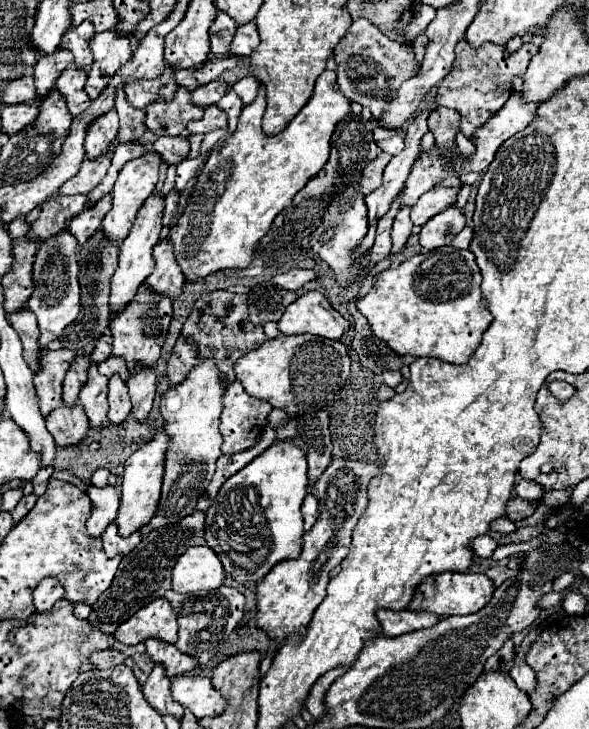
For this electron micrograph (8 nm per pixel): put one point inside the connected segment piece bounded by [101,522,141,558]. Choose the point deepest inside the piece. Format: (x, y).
(114, 544)

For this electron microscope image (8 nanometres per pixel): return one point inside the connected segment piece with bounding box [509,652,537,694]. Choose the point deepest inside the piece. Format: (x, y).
(523, 675)

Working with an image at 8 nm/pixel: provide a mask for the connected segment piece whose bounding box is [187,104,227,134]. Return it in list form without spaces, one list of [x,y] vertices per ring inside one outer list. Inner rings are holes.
[[[213,104],[213,106],[205,106],[205,114],[201,120],[187,124],[187,132],[189,134],[205,134],[205,132],[211,132],[215,128],[225,128],[225,126],[227,126],[227,114]]]

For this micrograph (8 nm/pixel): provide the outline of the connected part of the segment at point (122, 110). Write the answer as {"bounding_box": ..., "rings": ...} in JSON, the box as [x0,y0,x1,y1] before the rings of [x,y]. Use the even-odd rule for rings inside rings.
{"bounding_box":[115,86,147,142],"rings":[[[119,86],[119,90],[115,90],[115,110],[119,114],[121,120],[121,128],[119,128],[119,138],[121,142],[133,142],[139,140],[141,134],[145,132],[143,126],[143,118],[147,116],[145,110],[135,110],[135,106],[131,106],[125,98],[123,88]]]}

